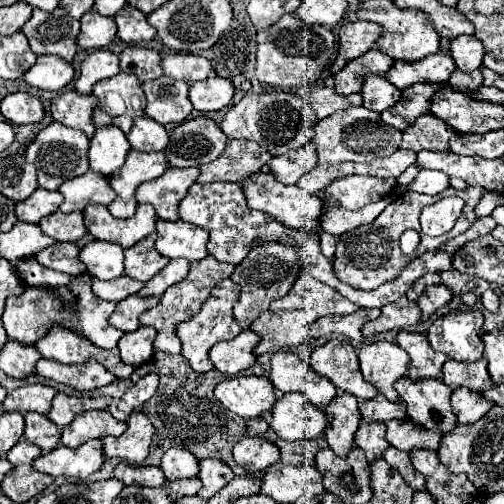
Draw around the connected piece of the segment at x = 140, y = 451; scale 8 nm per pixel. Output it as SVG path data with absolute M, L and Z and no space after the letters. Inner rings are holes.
M133 411L127 425L129 429L121 437L103 439L103 453L107 459L119 457L131 465L141 465L149 455L149 445L155 429L141 411Z

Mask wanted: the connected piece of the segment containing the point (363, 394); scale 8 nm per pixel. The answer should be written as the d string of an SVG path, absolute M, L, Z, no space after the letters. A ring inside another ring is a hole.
M335 339L317 347L311 355L311 367L337 389L355 395L359 401L369 401L377 395L377 389L363 379L357 351L349 341Z

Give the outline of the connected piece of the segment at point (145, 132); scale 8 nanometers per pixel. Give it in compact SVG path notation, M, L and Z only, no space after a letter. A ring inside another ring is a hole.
M143 117L143 119L137 119L137 123L133 123L127 139L135 151L151 153L151 151L163 151L169 141L169 135L161 123L149 117Z

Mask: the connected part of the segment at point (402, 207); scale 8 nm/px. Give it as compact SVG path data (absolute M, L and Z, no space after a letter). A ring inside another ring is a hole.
M467 187L465 191L457 191L457 189L447 189L445 193L441 195L419 195L419 193L413 193L413 191L407 191L407 193L401 193L393 203L389 203L383 213L373 221L373 223L367 223L367 225L361 225L353 231L347 231L345 235L339 237L337 241L337 251L335 251L335 257L333 257L333 267L335 267L335 273L337 277L355 287L355 289L365 289L365 291L371 291L371 289L377 289L379 285L387 283L387 281L393 281L397 279L397 275L401 275L401 271L407 267L405 261L409 259L415 259L419 255L419 251L415 251L413 255L403 255L401 249L399 249L399 237L403 231L407 229L415 229L419 235L421 235L421 243L419 247L423 247L423 253L425 251L433 251L433 249L439 249L443 243L447 243L451 237L457 237L461 235L463 231L467 231L475 221L477 221L477 213L475 213L475 207L477 203L481 201L483 197L483 187ZM451 195L457 195L465 201L465 207L463 207L463 213L461 217L457 219L455 227L441 235L441 237L429 237L421 231L419 227L419 215L421 215L421 209L425 205L431 205L443 197L451 197Z

